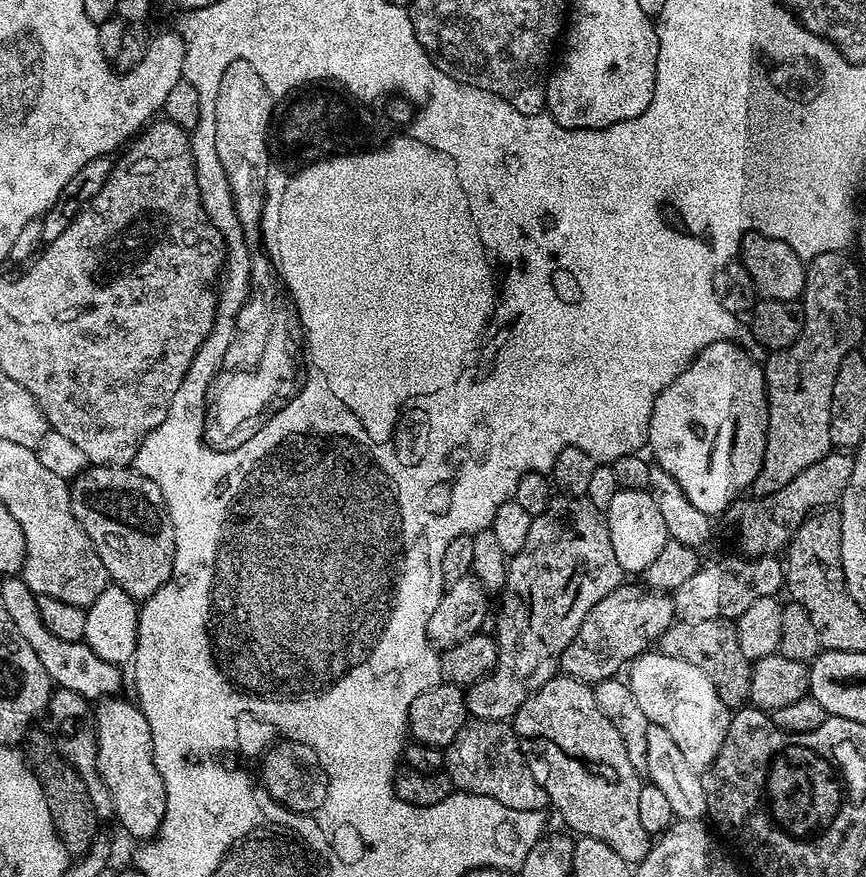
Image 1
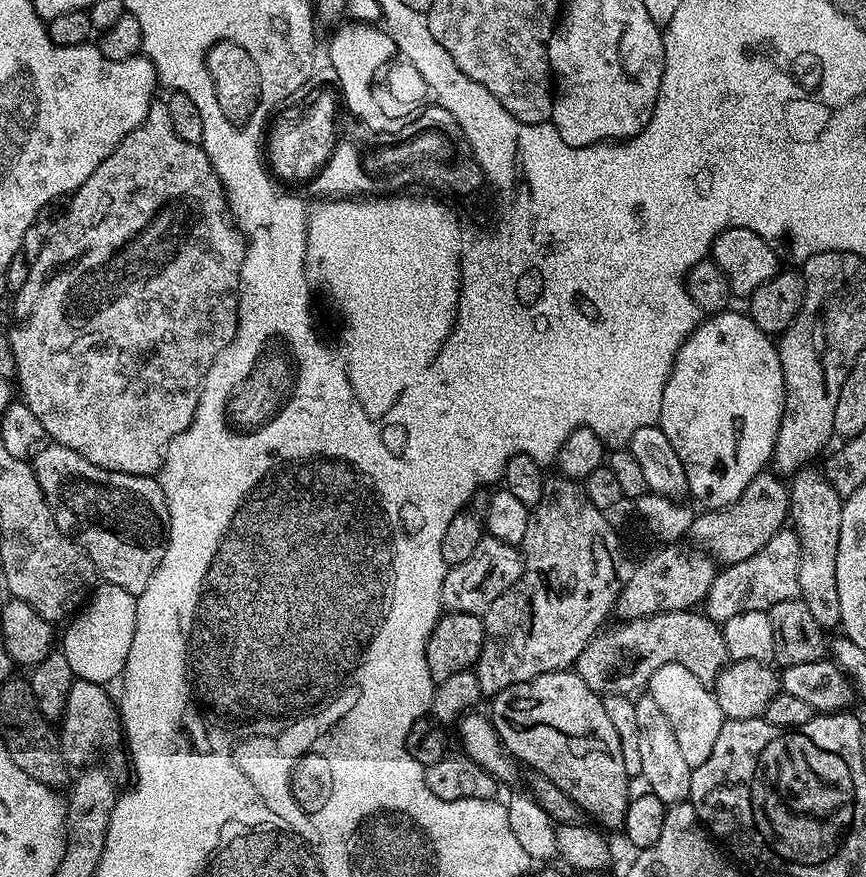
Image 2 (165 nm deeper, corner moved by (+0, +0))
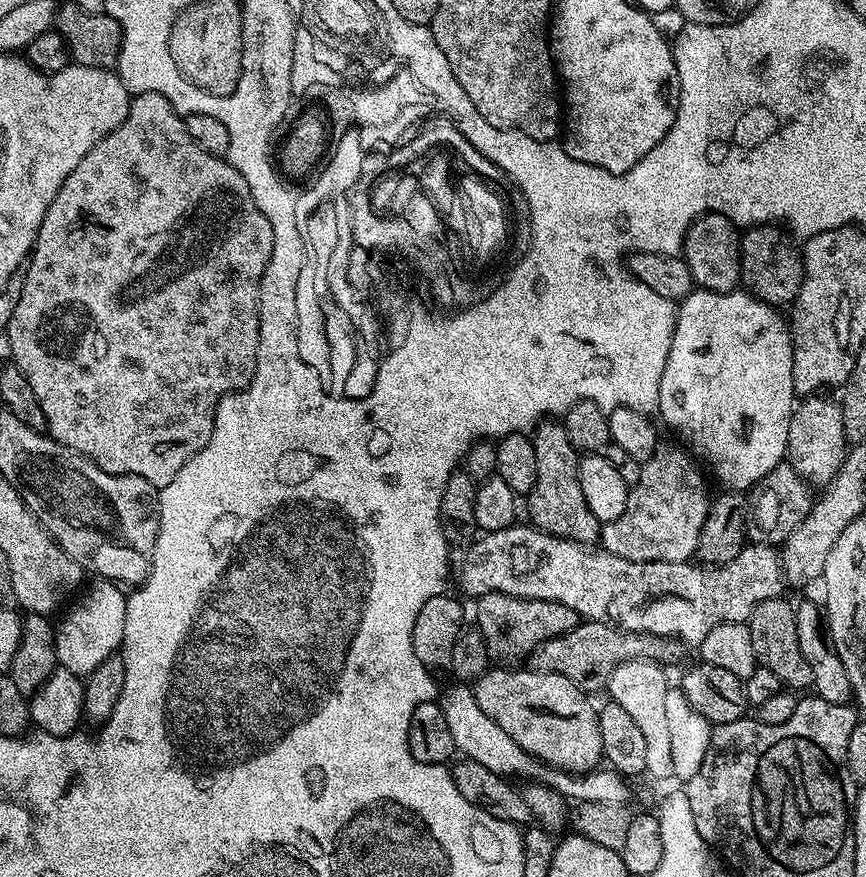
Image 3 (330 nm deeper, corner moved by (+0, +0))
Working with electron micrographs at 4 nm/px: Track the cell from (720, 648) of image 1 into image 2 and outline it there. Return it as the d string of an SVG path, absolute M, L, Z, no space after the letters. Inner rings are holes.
M696 610L660 612L657 616L620 622L617 628L610 628L593 636L574 665L582 682L601 694L635 693L635 688L643 689L654 670L664 664L686 666L698 682L712 686L730 660L723 627Z

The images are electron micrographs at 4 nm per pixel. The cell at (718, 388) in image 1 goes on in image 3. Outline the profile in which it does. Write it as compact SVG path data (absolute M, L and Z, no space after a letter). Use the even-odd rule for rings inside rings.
M694 290L686 299L679 301L676 309L676 325L674 334L668 342L668 357L666 358L666 370L662 370L662 382L660 383L660 407L658 416L661 416L686 443L697 457L708 463L710 471L716 475L716 480L721 485L721 489L737 494L747 493L753 484L774 466L778 466L785 459L788 451L788 431L790 430L790 418L794 407L794 378L792 377L792 367L794 358L792 357L792 334L789 325L779 316L777 309L770 304L763 304L757 300L751 292L747 290L737 290L734 292L706 292L703 290Z

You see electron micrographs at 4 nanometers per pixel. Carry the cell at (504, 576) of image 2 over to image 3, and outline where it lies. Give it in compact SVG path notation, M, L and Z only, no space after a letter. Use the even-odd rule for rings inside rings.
M513 526L497 532L485 532L479 537L481 540L473 539L467 545L467 547L469 546L468 553L465 554L464 561L460 564L460 588L466 595L472 596L471 598L479 598L491 592L500 592L503 596L521 596L524 600L557 600L562 606L573 608L577 617L583 618L588 622L610 624L617 628L623 628L626 632L649 632L651 636L667 636L673 640L679 640L685 645L692 644L692 646L696 646L699 645L701 640L706 638L706 634L710 634L710 630L714 630L714 626L745 623L748 615L752 613L754 606L758 602L780 596L783 593L783 588L786 588L784 567L780 564L779 551L775 547L766 544L749 543L740 551L738 558L734 558L730 562L715 566L701 566L696 562L675 564L674 562L658 562L657 560L627 560L626 558L618 558L614 554L605 552L596 546L579 544L576 540L562 540L559 536L552 536L550 533L542 532L538 528L531 526L520 527Z

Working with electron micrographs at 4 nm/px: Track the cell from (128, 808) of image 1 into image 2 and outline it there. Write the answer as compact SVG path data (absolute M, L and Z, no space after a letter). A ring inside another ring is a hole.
M73 679L66 698L66 710L58 721L60 751L73 769L83 769L91 761L88 759L95 754L96 748L112 748L116 743L121 743L122 725L118 708L113 697L112 700L108 697L108 691L103 684Z

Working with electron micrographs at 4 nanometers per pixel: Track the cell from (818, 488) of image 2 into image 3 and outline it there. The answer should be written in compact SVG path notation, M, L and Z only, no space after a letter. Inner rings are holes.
M813 394L803 397L793 407L790 418L786 460L809 486L831 484L850 447L850 441L844 437L844 423L839 403L828 396L831 395Z

